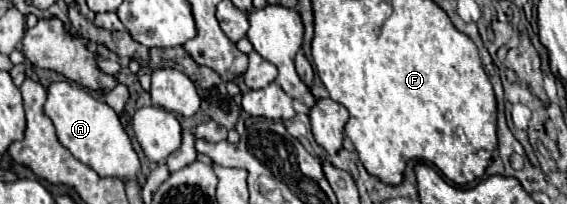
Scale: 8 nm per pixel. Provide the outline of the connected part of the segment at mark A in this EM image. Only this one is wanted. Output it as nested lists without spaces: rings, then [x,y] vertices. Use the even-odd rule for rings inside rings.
[[[53,82],[47,86],[47,102],[43,106],[57,130],[59,142],[83,164],[93,168],[99,176],[137,178],[141,172],[139,158],[131,146],[119,116],[105,102],[97,100],[89,90],[71,82]]]

